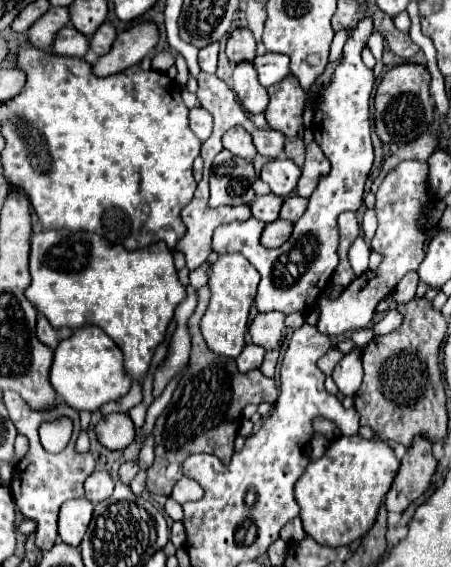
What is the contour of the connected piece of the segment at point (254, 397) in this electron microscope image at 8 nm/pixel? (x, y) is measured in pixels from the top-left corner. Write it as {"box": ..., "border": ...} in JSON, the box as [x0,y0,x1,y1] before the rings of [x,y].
{"box":[146,286,276,496],"border":[[[204,286],[198,290],[198,306],[194,314],[188,320],[188,328],[192,334],[192,352],[190,352],[190,368],[180,380],[170,404],[164,408],[164,412],[158,416],[154,426],[154,452],[156,460],[148,468],[146,476],[146,490],[152,494],[164,494],[170,496],[172,486],[176,484],[176,478],[166,476],[166,468],[170,464],[170,456],[174,454],[174,460],[180,460],[180,464],[194,452],[194,454],[214,454],[220,458],[222,464],[230,462],[234,454],[234,440],[242,424],[242,410],[246,404],[262,404],[262,402],[276,402],[276,384],[272,378],[266,378],[260,370],[250,370],[248,374],[242,374],[236,370],[236,362],[218,356],[210,352],[206,346],[202,332],[200,332],[200,320],[206,312],[210,300],[210,288]]]}

